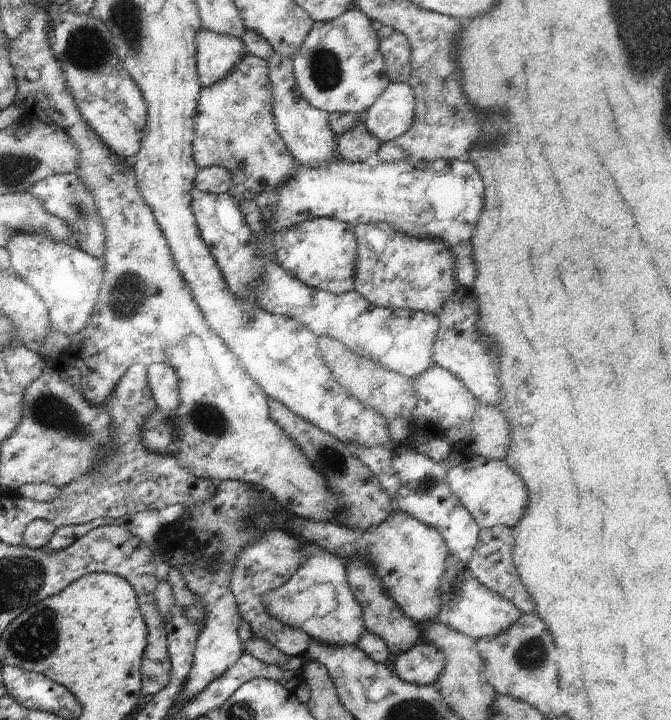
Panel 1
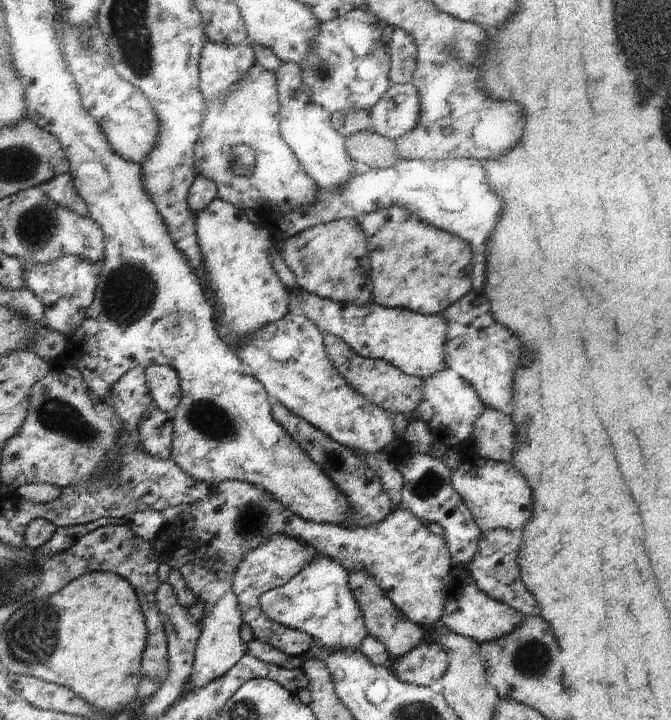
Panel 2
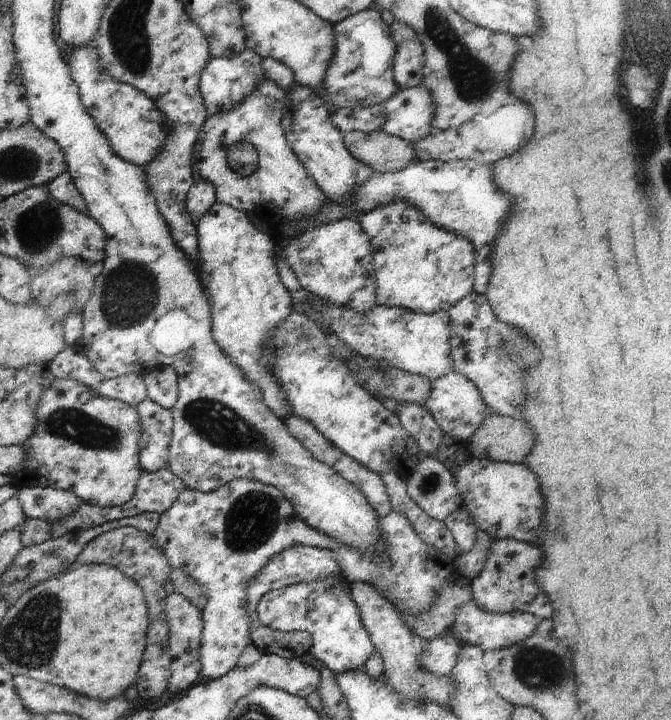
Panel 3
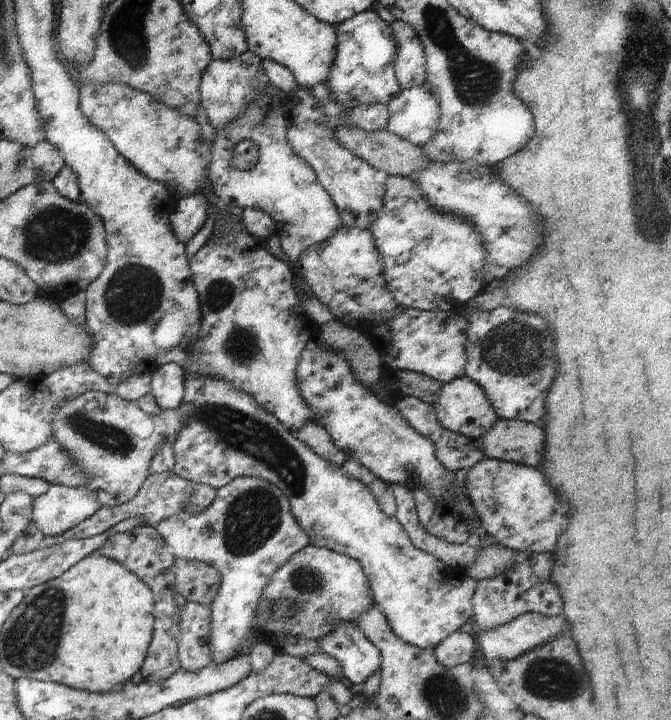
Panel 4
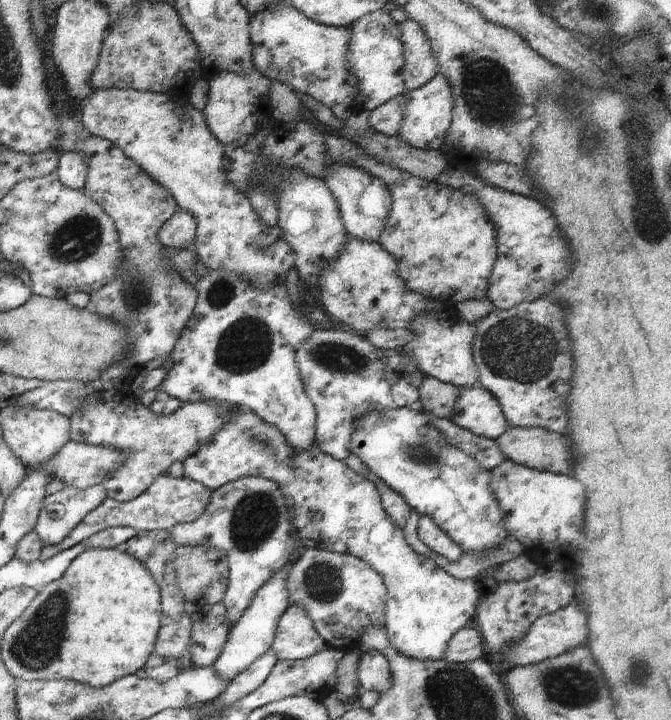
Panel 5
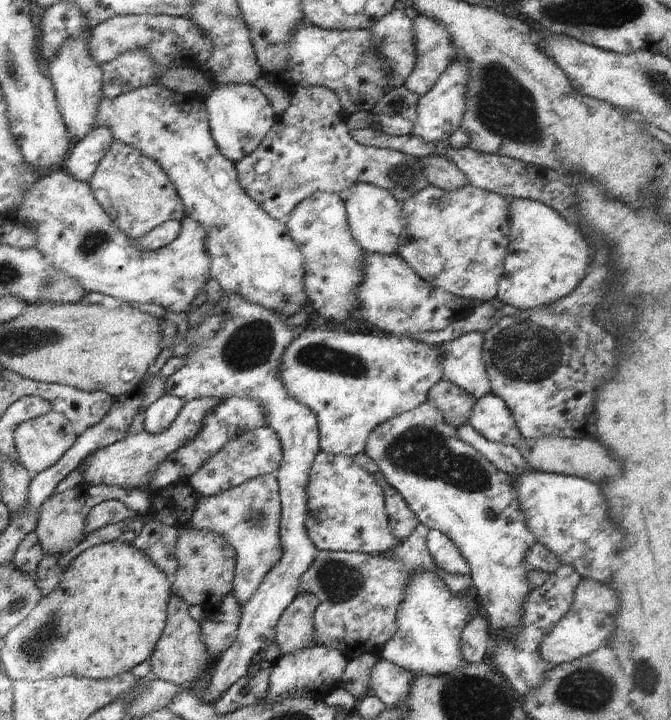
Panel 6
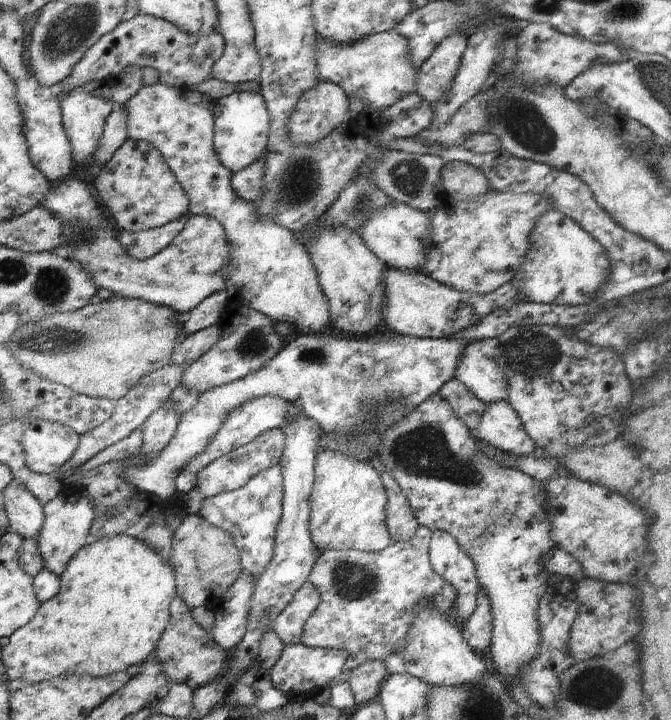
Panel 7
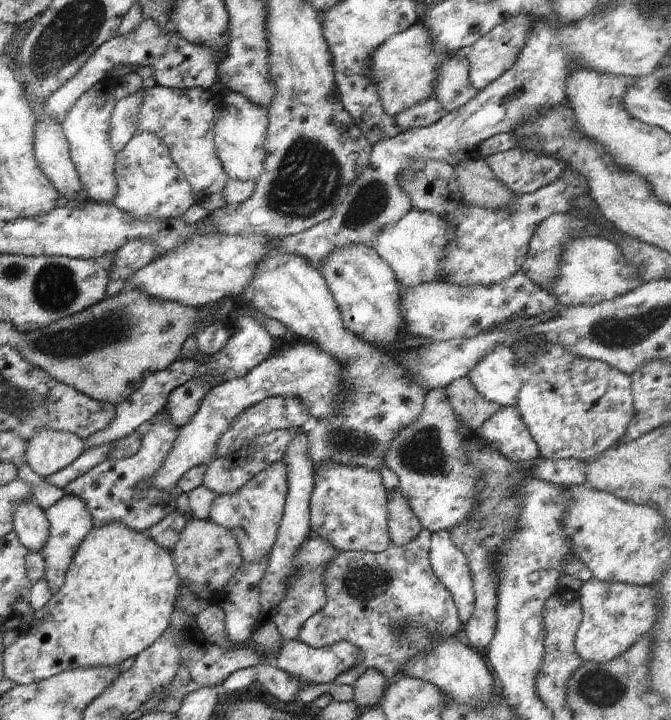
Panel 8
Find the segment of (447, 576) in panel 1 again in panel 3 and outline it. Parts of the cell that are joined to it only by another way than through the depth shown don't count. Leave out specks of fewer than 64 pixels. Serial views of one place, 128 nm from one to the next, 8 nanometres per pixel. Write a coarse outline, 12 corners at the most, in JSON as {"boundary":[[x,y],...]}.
{"boundary":[[472,598],[457,612],[453,638],[483,651],[511,647],[535,616],[493,613]]}

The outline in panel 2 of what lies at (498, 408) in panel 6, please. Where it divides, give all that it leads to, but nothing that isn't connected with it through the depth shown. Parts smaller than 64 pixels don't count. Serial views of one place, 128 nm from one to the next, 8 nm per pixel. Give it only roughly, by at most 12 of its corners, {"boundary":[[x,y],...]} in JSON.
{"boundary":[[445,368],[425,382],[409,422],[457,447],[485,406]]}

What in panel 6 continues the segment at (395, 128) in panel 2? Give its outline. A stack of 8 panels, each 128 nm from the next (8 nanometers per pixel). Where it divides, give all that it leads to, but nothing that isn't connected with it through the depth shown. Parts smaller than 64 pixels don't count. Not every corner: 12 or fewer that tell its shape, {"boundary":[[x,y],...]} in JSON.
{"boundary":[[455,58],[418,101],[412,135],[447,141],[466,108],[469,61]]}

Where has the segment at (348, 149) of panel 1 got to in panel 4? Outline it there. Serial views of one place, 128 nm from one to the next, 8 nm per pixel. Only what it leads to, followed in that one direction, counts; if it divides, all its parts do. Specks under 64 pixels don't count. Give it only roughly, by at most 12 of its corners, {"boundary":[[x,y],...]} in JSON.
{"boundary":[[334,126],[342,144],[383,176],[433,160],[389,131]]}

